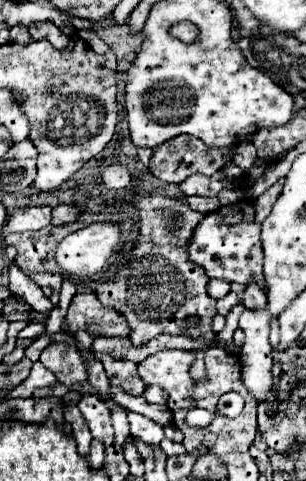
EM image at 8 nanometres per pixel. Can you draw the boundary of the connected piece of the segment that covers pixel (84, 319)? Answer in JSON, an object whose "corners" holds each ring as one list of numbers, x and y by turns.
{"corners":[[90,288,72,298,66,320,70,324,70,334,76,334,78,326,82,324,86,324,88,332,92,332,94,336,126,338,130,334,126,316,122,316,122,312,114,312,114,308,102,306]]}

